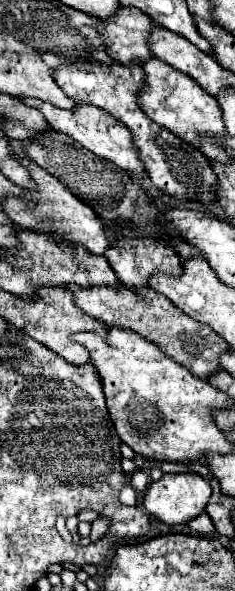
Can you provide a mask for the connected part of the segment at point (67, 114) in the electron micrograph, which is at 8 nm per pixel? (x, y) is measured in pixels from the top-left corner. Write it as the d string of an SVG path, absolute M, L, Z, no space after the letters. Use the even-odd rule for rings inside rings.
M20 98L24 104L32 106L32 108L38 108L46 122L56 130L56 132L62 132L66 136L72 136L76 142L80 142L84 148L92 150L96 156L100 158L106 158L110 162L114 162L116 166L124 168L126 172L130 174L142 174L144 172L144 164L140 164L140 158L138 158L138 152L132 144L132 138L130 138L130 132L124 124L120 124L118 120L112 120L112 116L108 116L108 112L104 112L102 108L96 108L92 104L74 104L74 108L70 110L60 110L44 100L36 100L36 98Z

